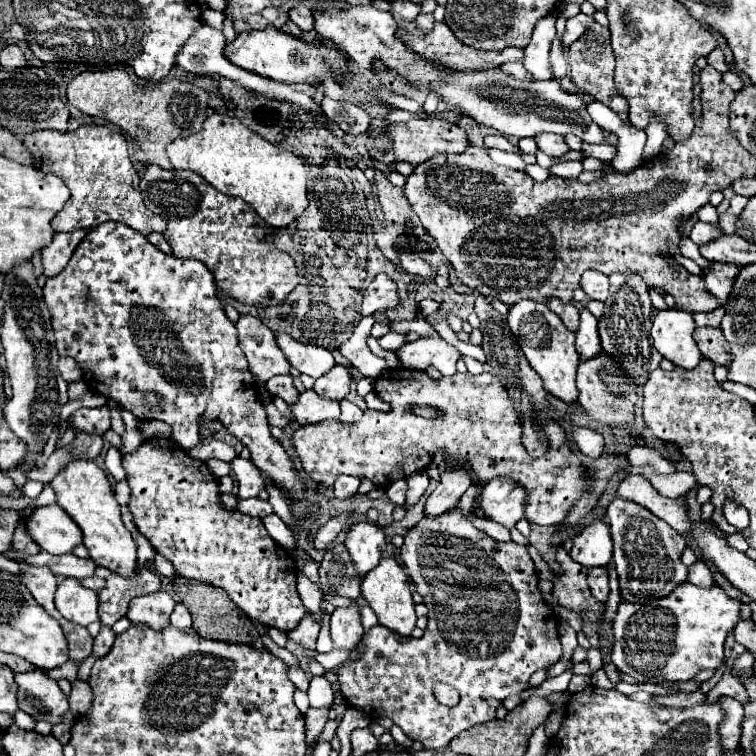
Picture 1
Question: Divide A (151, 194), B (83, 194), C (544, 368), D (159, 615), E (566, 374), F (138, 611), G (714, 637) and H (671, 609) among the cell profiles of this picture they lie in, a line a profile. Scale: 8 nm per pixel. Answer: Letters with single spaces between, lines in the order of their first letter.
A
B
C E
D F
G H

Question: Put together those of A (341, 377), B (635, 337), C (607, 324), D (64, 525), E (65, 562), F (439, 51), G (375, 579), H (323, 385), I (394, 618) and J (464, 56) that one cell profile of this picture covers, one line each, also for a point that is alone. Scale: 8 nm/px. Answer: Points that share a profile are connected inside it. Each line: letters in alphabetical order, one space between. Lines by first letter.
A H
B C
D
E
F J
G I

